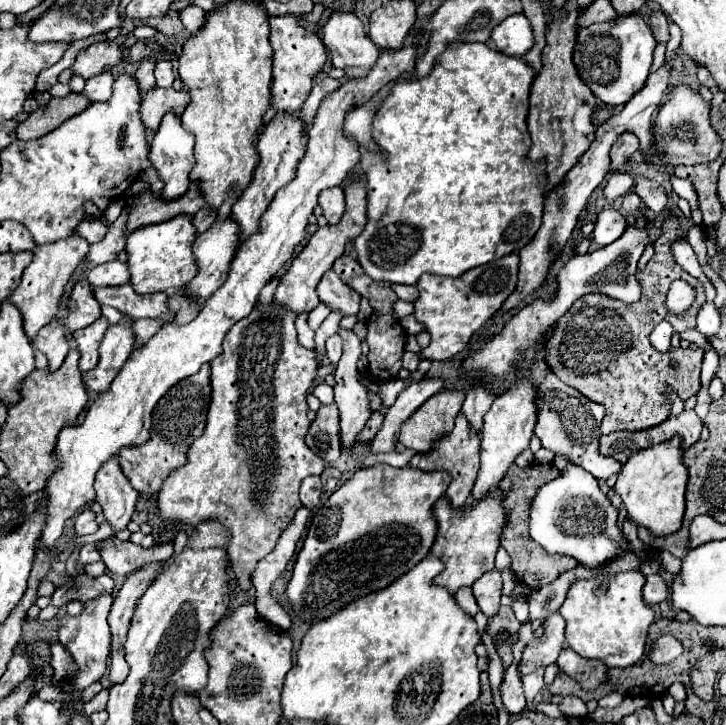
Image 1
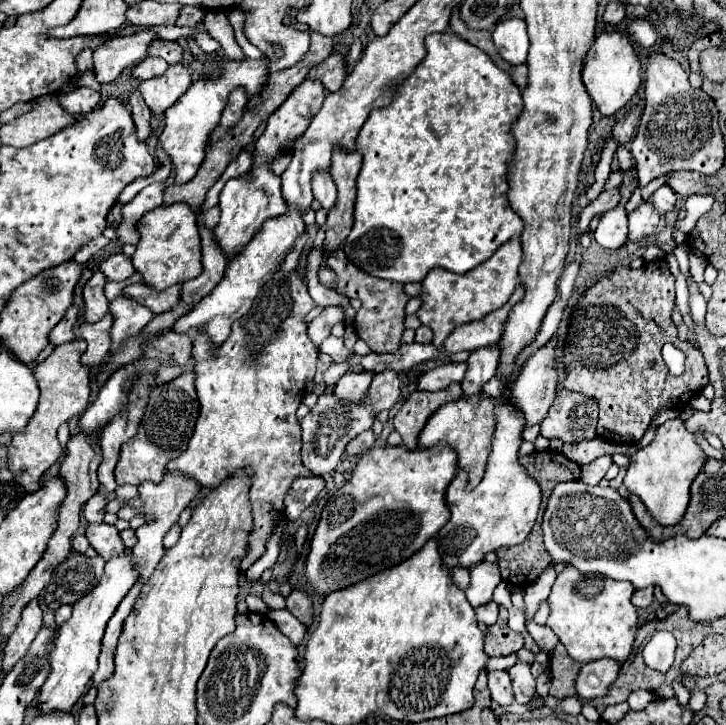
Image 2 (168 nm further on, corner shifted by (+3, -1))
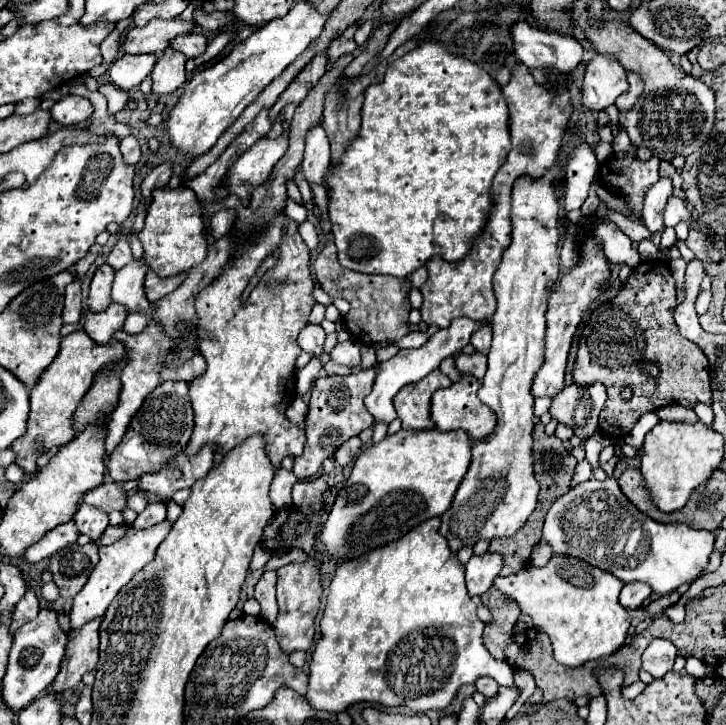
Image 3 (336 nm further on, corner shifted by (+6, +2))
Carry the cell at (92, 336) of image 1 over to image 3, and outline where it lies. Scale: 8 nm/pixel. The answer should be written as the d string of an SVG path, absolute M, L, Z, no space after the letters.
M110 304L104 312L86 312L84 330L94 342L108 342L116 330L124 326L128 310L122 304Z

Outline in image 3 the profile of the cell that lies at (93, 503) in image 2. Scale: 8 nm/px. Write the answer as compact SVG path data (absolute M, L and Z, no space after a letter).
M104 482L96 490L88 492L84 496L84 502L92 504L92 506L98 506L104 512L112 512L112 510L124 510L126 508L126 498L128 496L126 496L122 484L118 484L118 482Z

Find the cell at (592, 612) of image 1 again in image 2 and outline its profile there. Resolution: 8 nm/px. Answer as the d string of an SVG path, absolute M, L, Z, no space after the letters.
M567 565L559 575L557 581L551 589L549 595L549 605L551 605L551 615L547 619L547 625L555 631L559 641L567 647L567 653L579 661L579 663L589 663L595 659L615 659L617 663L627 661L627 657L633 651L633 641L637 633L637 607L631 603L631 595L635 593L635 587L627 581L615 581L605 575L589 575L583 577L575 567Z

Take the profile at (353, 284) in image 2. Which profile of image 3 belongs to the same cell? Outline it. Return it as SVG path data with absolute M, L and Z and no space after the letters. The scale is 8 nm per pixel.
M328 242L320 256L314 262L316 280L320 288L330 294L332 298L344 298L350 302L350 312L344 316L344 322L352 334L352 340L376 344L376 342L398 342L410 330L406 328L408 312L412 310L408 300L408 282L406 278L392 278L392 276L368 276L360 272L352 272L340 266L336 256L336 246Z

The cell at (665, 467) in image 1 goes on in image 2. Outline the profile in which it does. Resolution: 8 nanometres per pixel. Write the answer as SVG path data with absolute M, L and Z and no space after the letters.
M675 417L665 421L657 429L655 439L647 447L639 449L633 457L629 457L629 461L631 465L623 481L625 489L629 493L635 493L643 501L643 505L659 525L667 527L679 523L689 503L691 481L705 463L705 453L695 443L695 435L685 429L683 419Z

